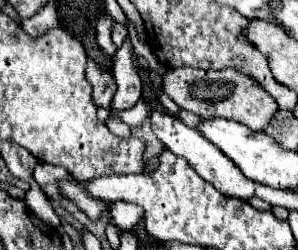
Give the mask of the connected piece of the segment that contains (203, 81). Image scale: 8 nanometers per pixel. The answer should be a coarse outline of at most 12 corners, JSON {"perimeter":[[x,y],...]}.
{"perimeter":[[168,68],[162,90],[200,118],[262,132],[276,100],[234,68]]}

